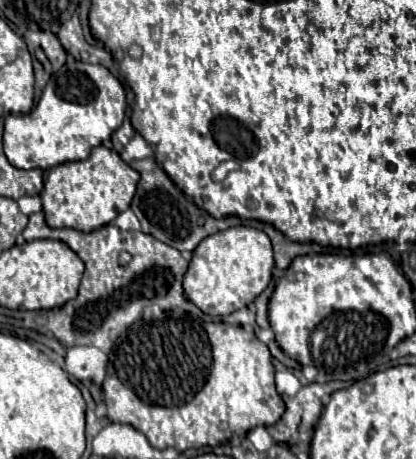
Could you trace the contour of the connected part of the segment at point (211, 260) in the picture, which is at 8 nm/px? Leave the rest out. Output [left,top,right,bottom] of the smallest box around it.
[184,227,274,315]

